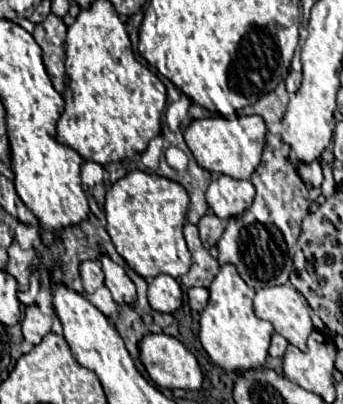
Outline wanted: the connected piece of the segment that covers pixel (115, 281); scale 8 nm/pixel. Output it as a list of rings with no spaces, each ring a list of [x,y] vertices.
[[[98,255],[102,271],[106,275],[106,287],[110,289],[116,303],[132,303],[136,297],[136,287],[126,275],[126,271],[116,265],[108,255]]]

